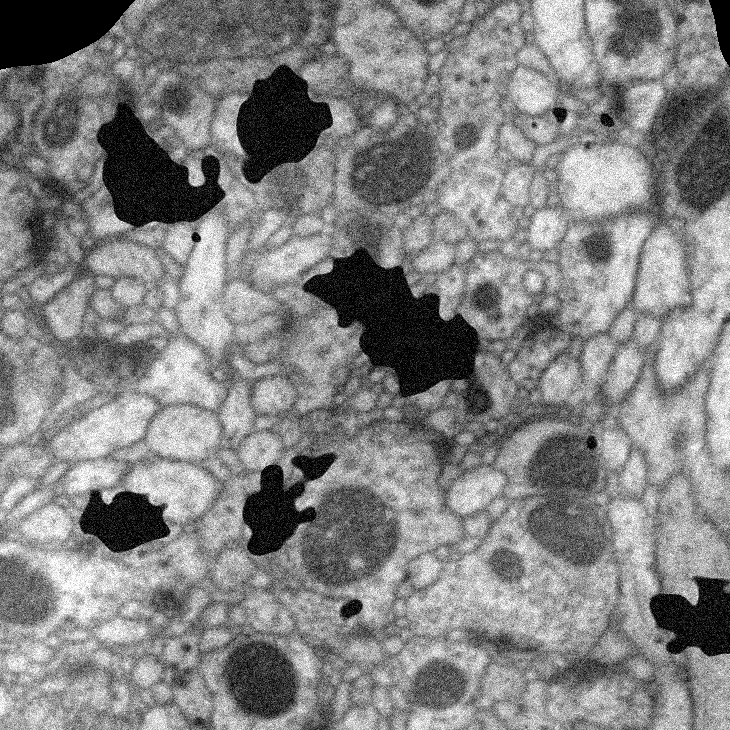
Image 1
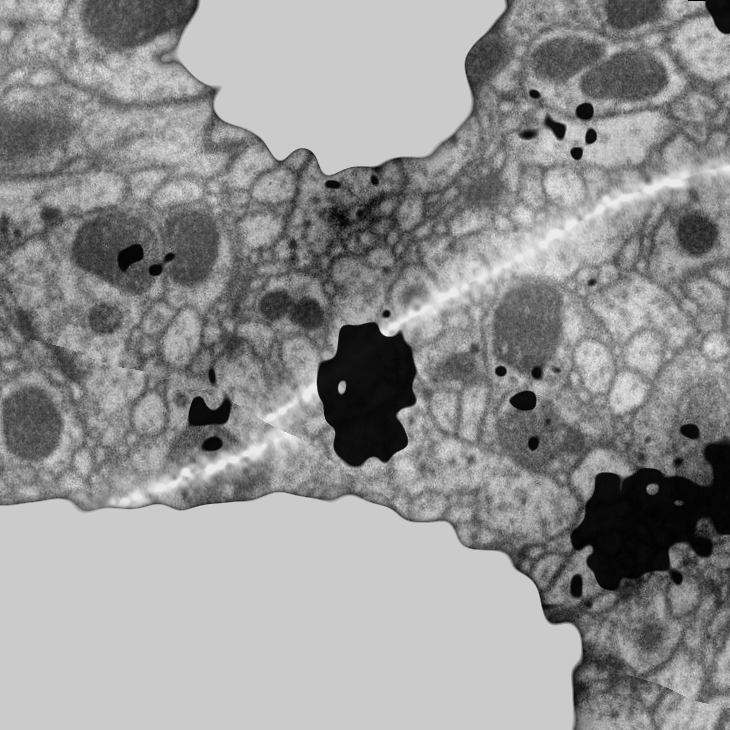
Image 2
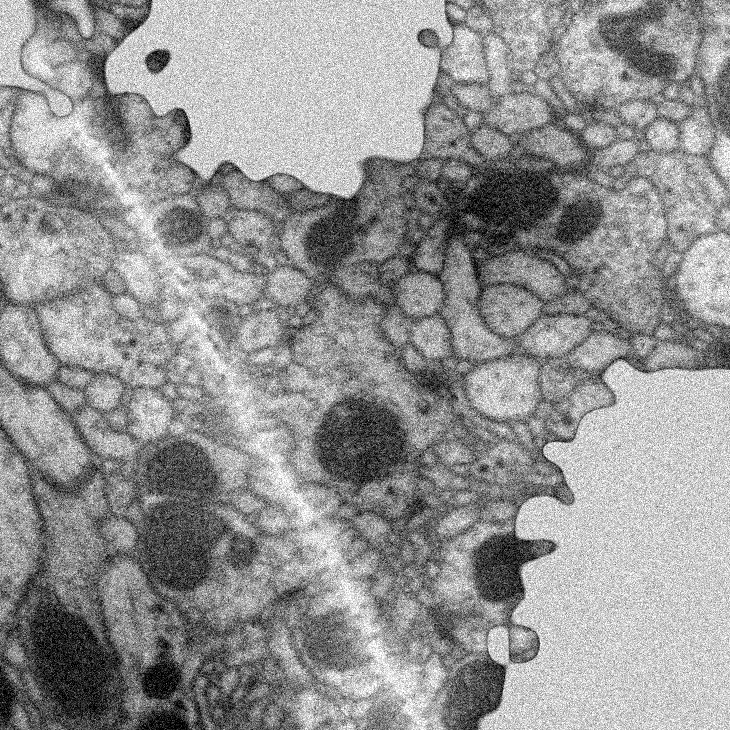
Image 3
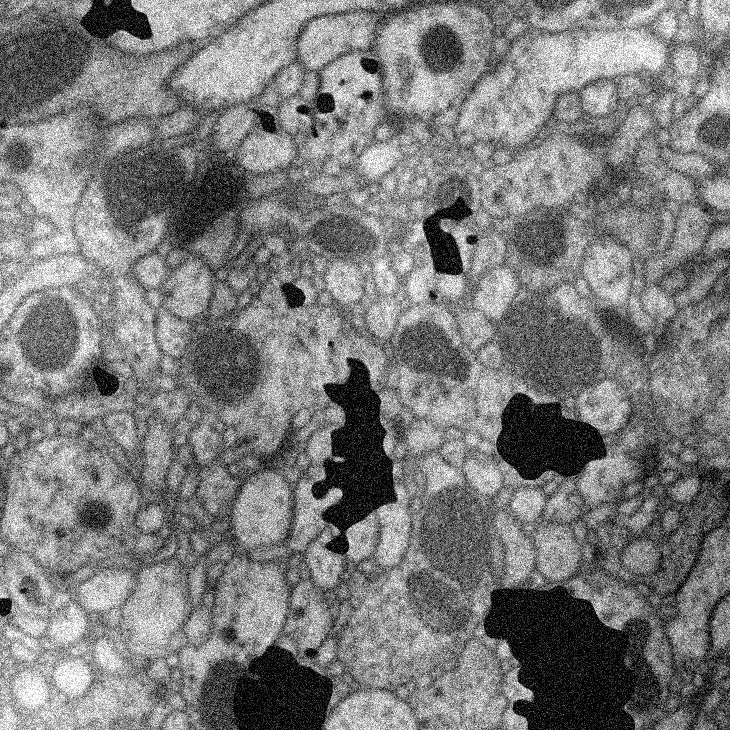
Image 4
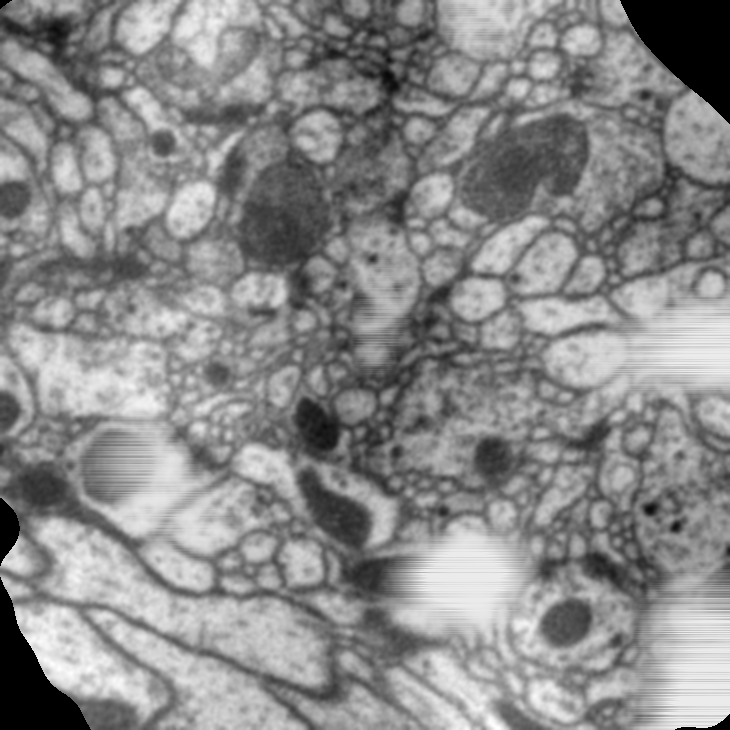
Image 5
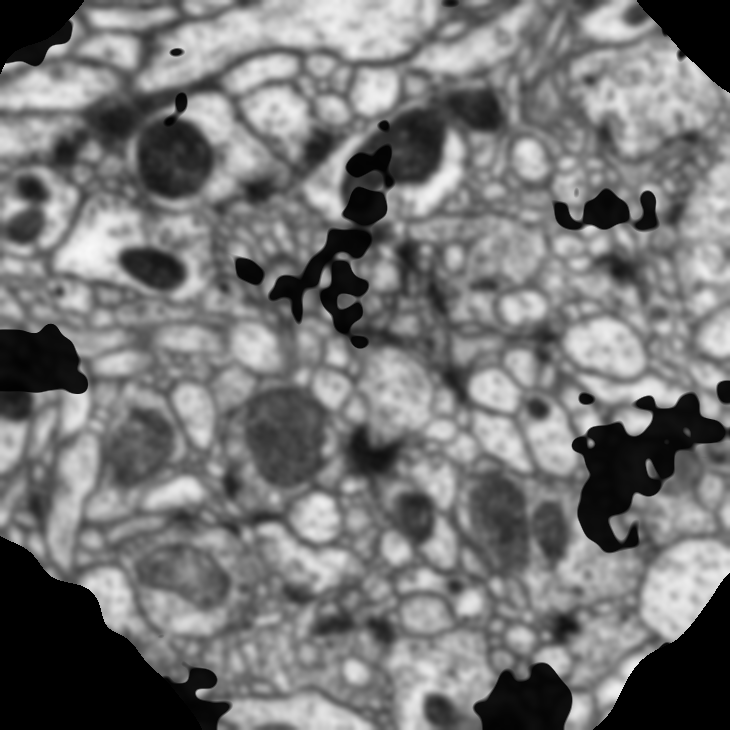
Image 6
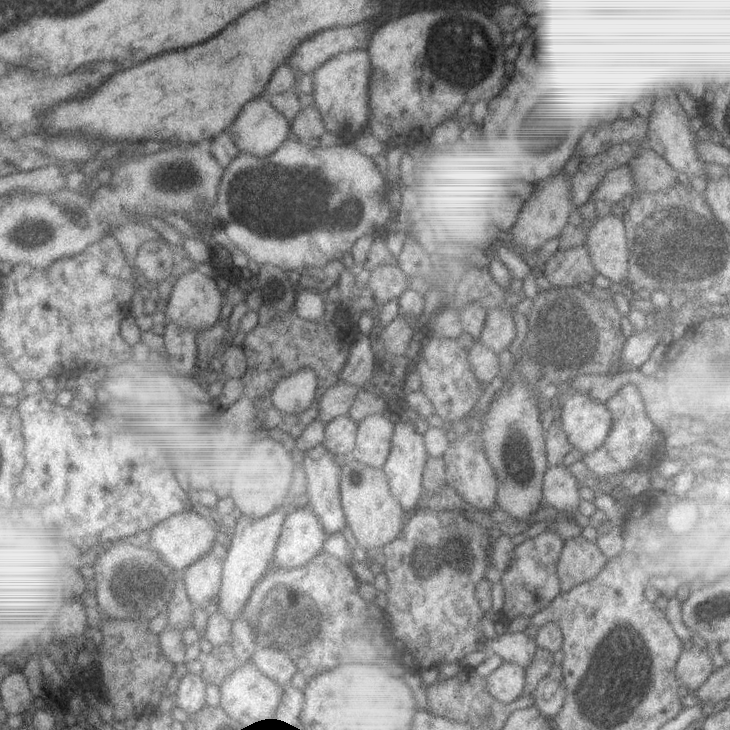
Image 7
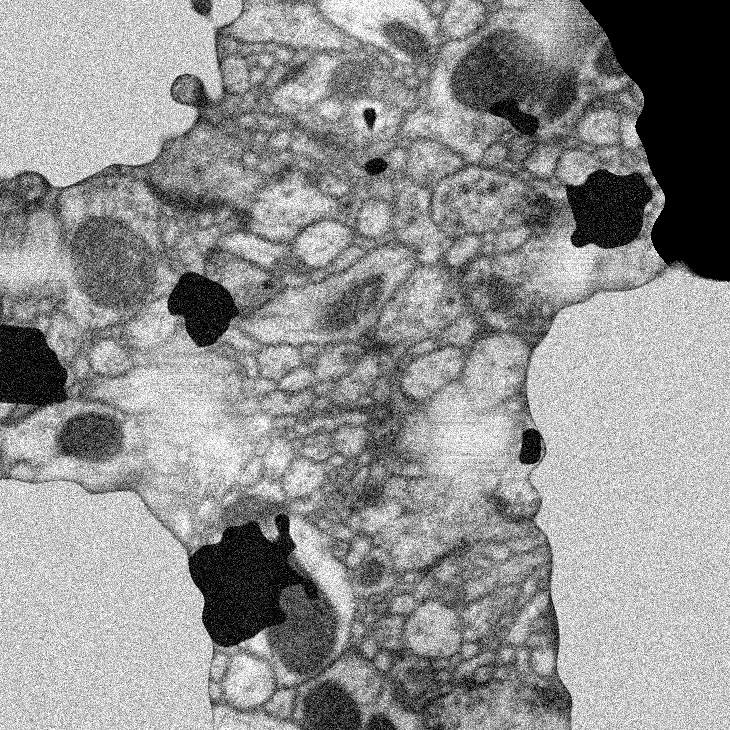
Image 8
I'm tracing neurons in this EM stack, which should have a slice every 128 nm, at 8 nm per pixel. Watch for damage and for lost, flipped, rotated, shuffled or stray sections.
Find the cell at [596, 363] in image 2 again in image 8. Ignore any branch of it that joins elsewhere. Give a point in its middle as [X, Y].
[154, 324]

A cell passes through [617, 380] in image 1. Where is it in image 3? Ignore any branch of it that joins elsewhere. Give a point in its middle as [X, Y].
[93, 424]

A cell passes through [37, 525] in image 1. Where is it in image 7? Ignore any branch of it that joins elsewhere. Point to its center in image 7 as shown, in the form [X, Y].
[249, 695]

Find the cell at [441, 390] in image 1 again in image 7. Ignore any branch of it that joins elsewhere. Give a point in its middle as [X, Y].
[387, 283]

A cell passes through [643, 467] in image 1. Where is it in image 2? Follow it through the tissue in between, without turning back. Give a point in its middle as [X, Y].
[144, 183]

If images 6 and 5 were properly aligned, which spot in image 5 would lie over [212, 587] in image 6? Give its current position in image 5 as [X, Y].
[241, 56]

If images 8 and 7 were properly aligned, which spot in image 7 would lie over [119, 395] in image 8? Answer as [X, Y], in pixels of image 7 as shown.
[557, 179]

